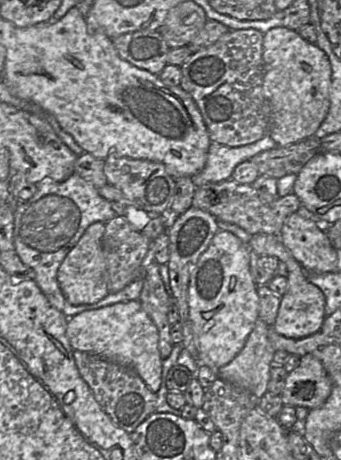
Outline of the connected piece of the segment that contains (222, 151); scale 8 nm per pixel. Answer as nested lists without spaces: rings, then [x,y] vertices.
[[[268,134],[252,144],[240,147],[230,147],[211,141],[204,168],[190,178],[196,187],[228,180],[238,164],[277,147],[277,143]]]

